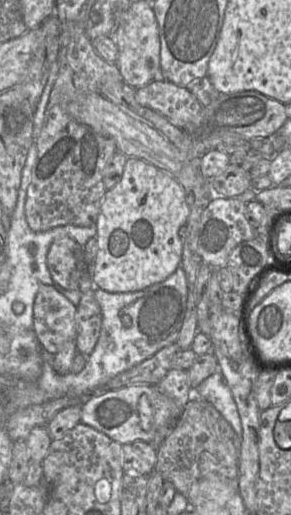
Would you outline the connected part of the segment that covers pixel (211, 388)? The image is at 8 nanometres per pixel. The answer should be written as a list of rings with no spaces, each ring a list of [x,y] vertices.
[[[215,372],[214,374],[212,374],[211,376],[209,376],[207,379],[205,379],[197,388],[196,388],[196,392],[203,397],[204,399],[206,399],[207,401],[209,401],[214,407],[215,409],[226,419],[226,421],[231,425],[231,427],[233,428],[233,430],[235,431],[237,437],[240,438],[240,442],[241,442],[241,437],[242,437],[242,424],[241,424],[241,419],[240,419],[240,415],[238,413],[238,409],[235,403],[235,400],[233,398],[233,395],[231,393],[231,390],[229,389],[229,387],[227,386],[226,382],[224,381],[223,376],[221,375],[220,372]]]

